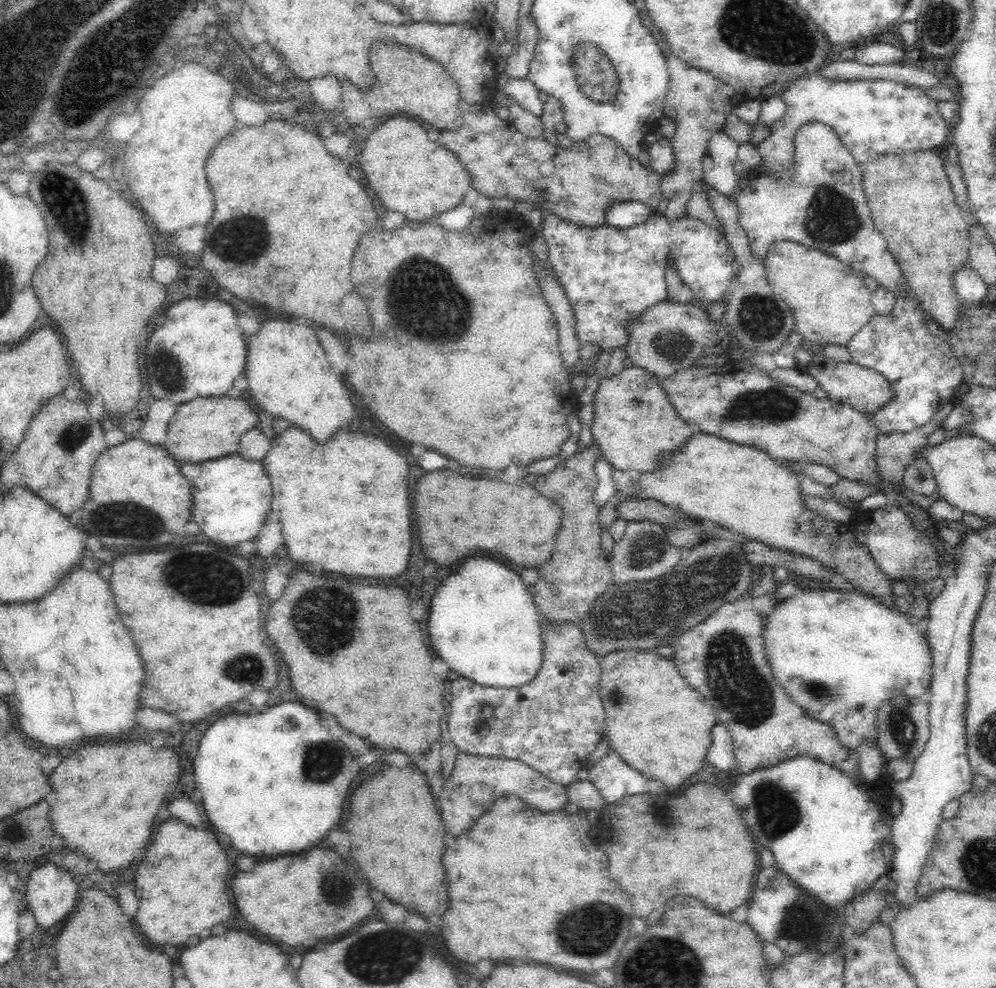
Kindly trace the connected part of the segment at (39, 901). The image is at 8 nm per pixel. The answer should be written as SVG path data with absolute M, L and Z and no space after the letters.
M46 863L31 870L26 887L27 908L32 911L37 928L48 930L48 928L58 928L58 922L64 922L67 916L76 908L77 885L74 877L68 871L56 867L54 863Z

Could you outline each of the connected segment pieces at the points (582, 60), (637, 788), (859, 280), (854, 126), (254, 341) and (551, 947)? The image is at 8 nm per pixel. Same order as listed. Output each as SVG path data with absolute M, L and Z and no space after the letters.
M582 43L575 50L575 69L580 90L588 99L601 103L616 100L622 84L603 50L592 43Z
M608 746L608 752L588 769L588 781L610 807L614 808L628 796L644 794L648 790L647 777L632 768L612 746Z
M777 240L771 244L763 266L776 296L792 309L795 330L811 349L826 344L846 347L875 313L871 303L873 290L864 283L863 277L824 251Z
M811 74L794 80L784 90L781 97L787 104L784 116L773 123L771 133L764 142L757 143L757 151L760 155L759 174L774 177L774 179L789 179L795 169L794 138L796 132L804 124L819 122L828 125L844 143L844 147L852 152L858 166L874 160L878 155L886 152L904 152L930 150L936 148L948 138L948 124L941 117L938 101L928 96L927 91L909 84L892 82L874 78L872 80L840 80L838 78L824 78L821 74Z
M266 320L256 336L250 338L248 344L248 362L246 362L246 378L250 382L250 396L262 406L268 414L276 418L286 418L294 427L307 432L318 444L328 442L340 428L344 428L354 418L354 408L340 376L332 372L332 366L326 360L322 346L318 344L316 332L312 326L300 326L294 320Z
M516 796L508 798L498 798L492 804L492 808L482 815L476 824L462 836L456 838L454 846L446 848L444 852L444 870L446 870L446 886L448 894L454 898L454 912L444 916L444 942L448 950L458 958L468 964L476 964L480 960L514 960L520 958L524 962L534 960L534 962L544 962L544 964L554 964L570 970L582 970L582 972L598 972L600 968L610 968L616 958L618 958L618 942L626 944L630 938L630 918L632 918L632 906L628 895L616 884L610 876L609 859L602 845L594 844L588 837L588 821L580 818L578 814L568 814L565 811L553 811L544 813L527 806L524 801Z

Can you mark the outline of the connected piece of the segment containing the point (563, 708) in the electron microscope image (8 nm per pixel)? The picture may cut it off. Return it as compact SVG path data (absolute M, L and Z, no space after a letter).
M541 623L541 627L543 630L544 660L540 670L536 673L533 682L521 686L520 688L494 688L482 686L472 682L471 680L461 677L460 679L448 684L447 703L449 719L447 724L449 726L449 734L452 738L452 744L456 745L460 752L483 757L520 760L522 763L538 771L538 773L541 775L544 775L544 777L552 780L552 782L556 783L556 785L568 787L576 782L576 773L581 767L585 767L587 756L595 749L595 746L598 744L598 742L600 742L600 739L605 736L605 710L597 686L602 674L604 655L592 652L584 640L581 628L576 627L576 625L572 623L554 625L552 626L553 629L550 629L546 623Z

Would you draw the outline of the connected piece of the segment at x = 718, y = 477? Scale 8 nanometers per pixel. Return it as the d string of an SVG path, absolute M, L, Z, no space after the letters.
M697 431L683 447L674 456L662 460L661 469L639 474L637 496L659 500L662 504L673 507L690 518L724 526L732 532L738 532L746 539L760 541L768 547L813 558L818 564L845 577L860 593L895 607L894 600L897 597L893 595L890 587L892 579L874 565L874 560L868 555L864 545L856 542L838 542L842 538L845 525L834 520L826 520L818 512L807 507L799 484L799 475L791 468L776 463L765 451L758 448Z

